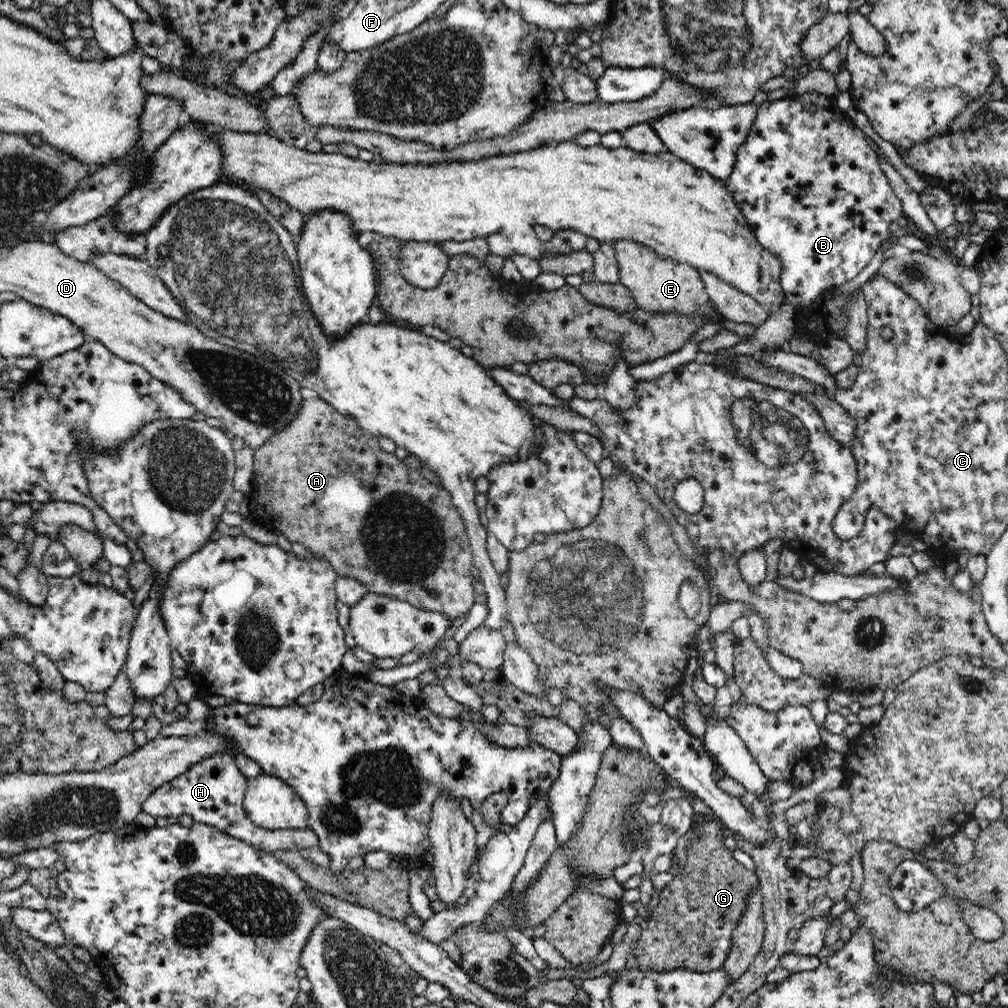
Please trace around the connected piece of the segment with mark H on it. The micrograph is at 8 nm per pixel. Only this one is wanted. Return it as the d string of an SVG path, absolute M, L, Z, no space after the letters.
M208 756L193 764L173 781L158 786L151 797L141 804L141 810L155 819L158 816L178 817L188 814L188 816L192 816L193 822L216 826L221 831L226 831L267 853L276 850L297 850L297 848L319 846L319 835L310 828L306 828L306 830L300 828L268 830L254 825L243 809L247 784L248 778L238 769L234 756Z

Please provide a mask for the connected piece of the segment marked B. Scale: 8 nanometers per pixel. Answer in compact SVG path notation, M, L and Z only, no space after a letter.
M806 92L806 94L796 94L794 97L786 97L777 101L765 102L760 104L755 122L748 132L746 140L739 146L735 152L736 159L735 168L732 169L731 177L724 181L724 187L734 195L735 202L742 207L743 213L746 215L747 222L751 230L754 231L755 237L759 239L764 247L774 251L782 258L784 270L780 281L783 290L786 293L786 302L796 306L796 308L807 308L814 302L815 298L820 296L826 290L830 290L837 286L850 282L864 270L882 242L888 238L888 226L892 222L897 221L903 215L903 206L901 200L892 190L885 173L880 166L881 153L866 137L860 137L854 130L854 124L842 111L838 108L836 95L826 96L818 94L818 92Z

